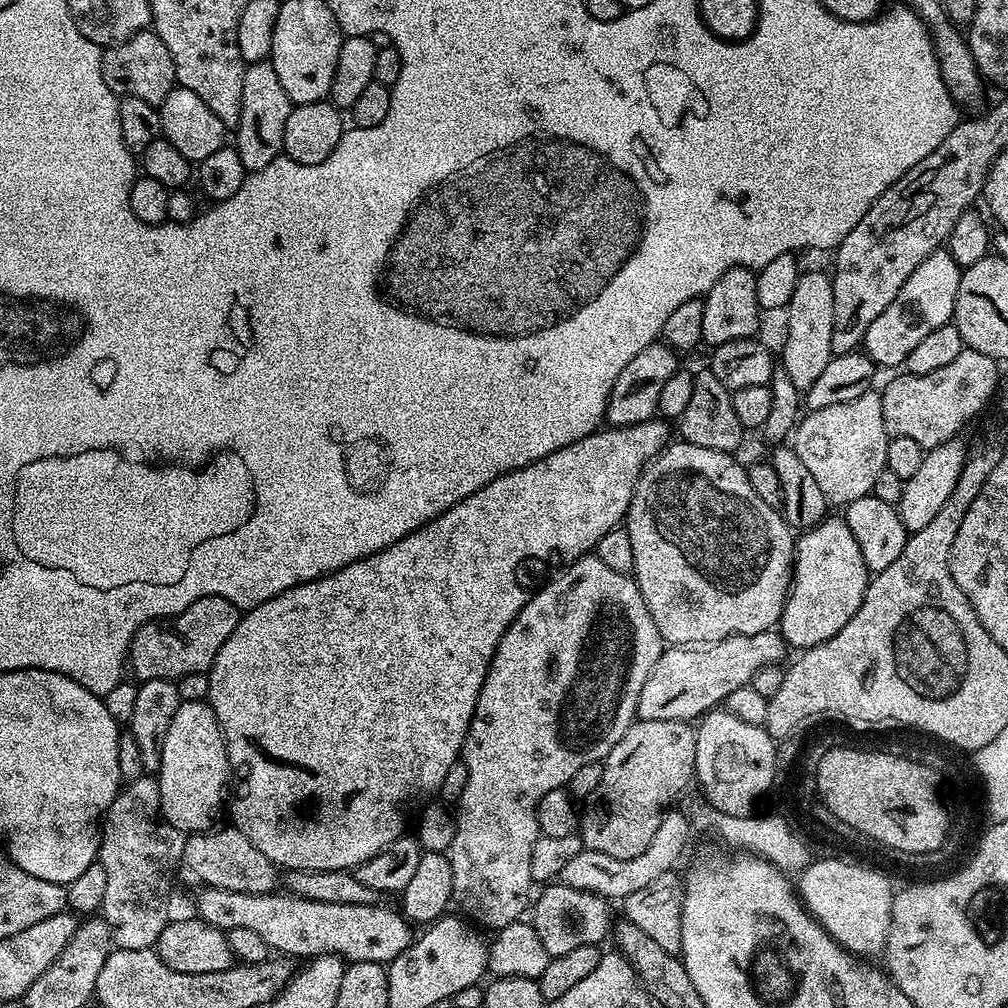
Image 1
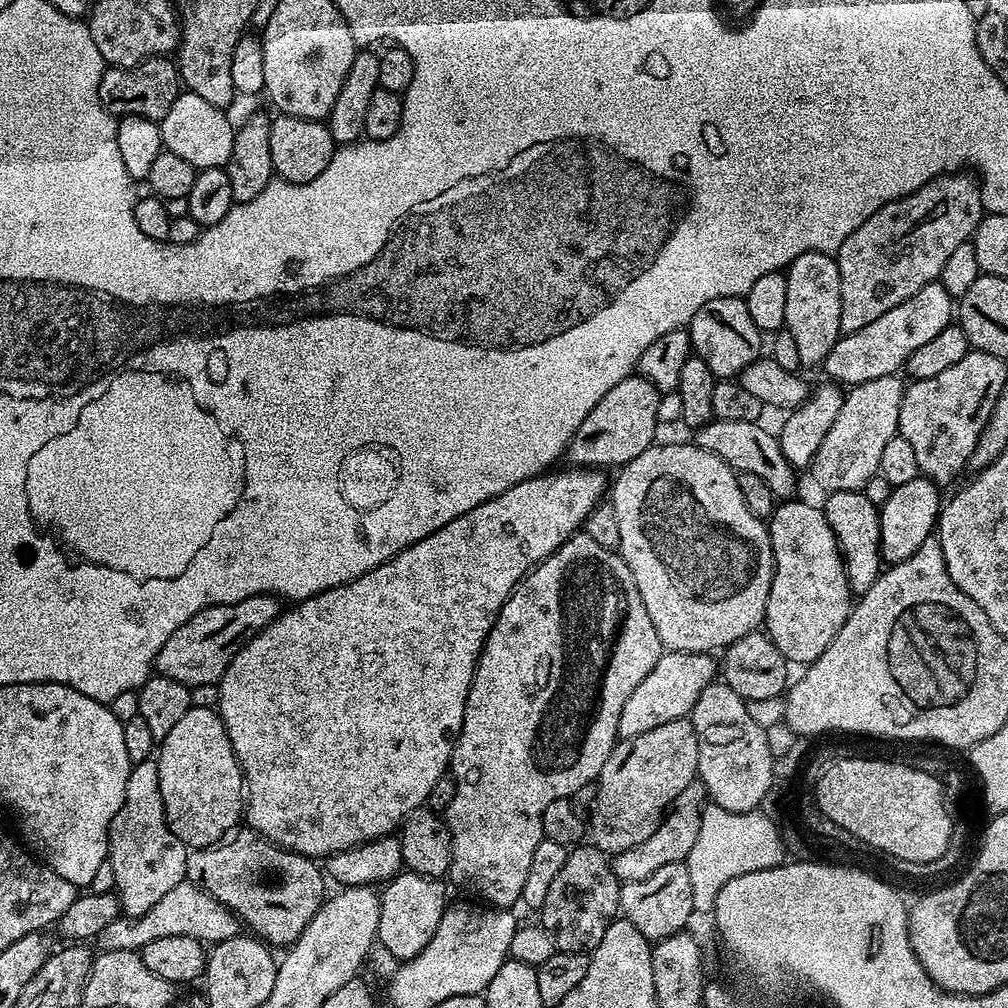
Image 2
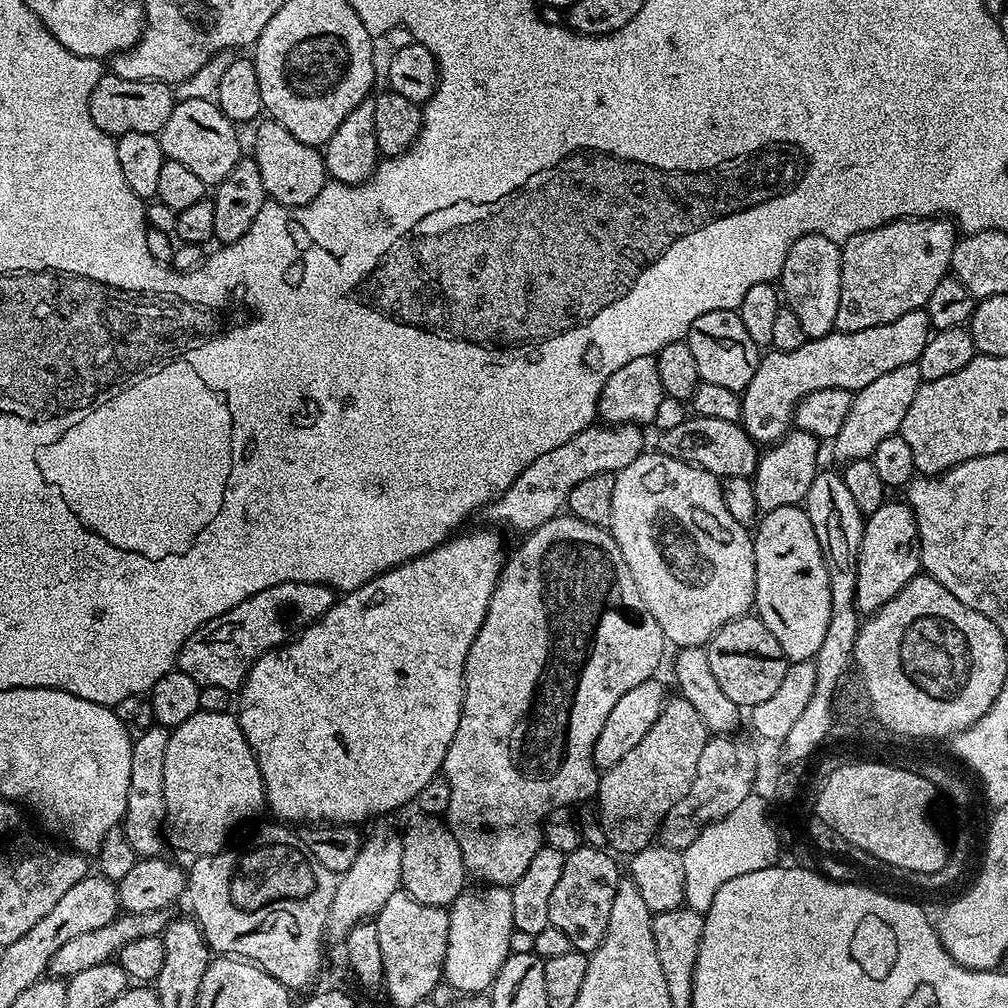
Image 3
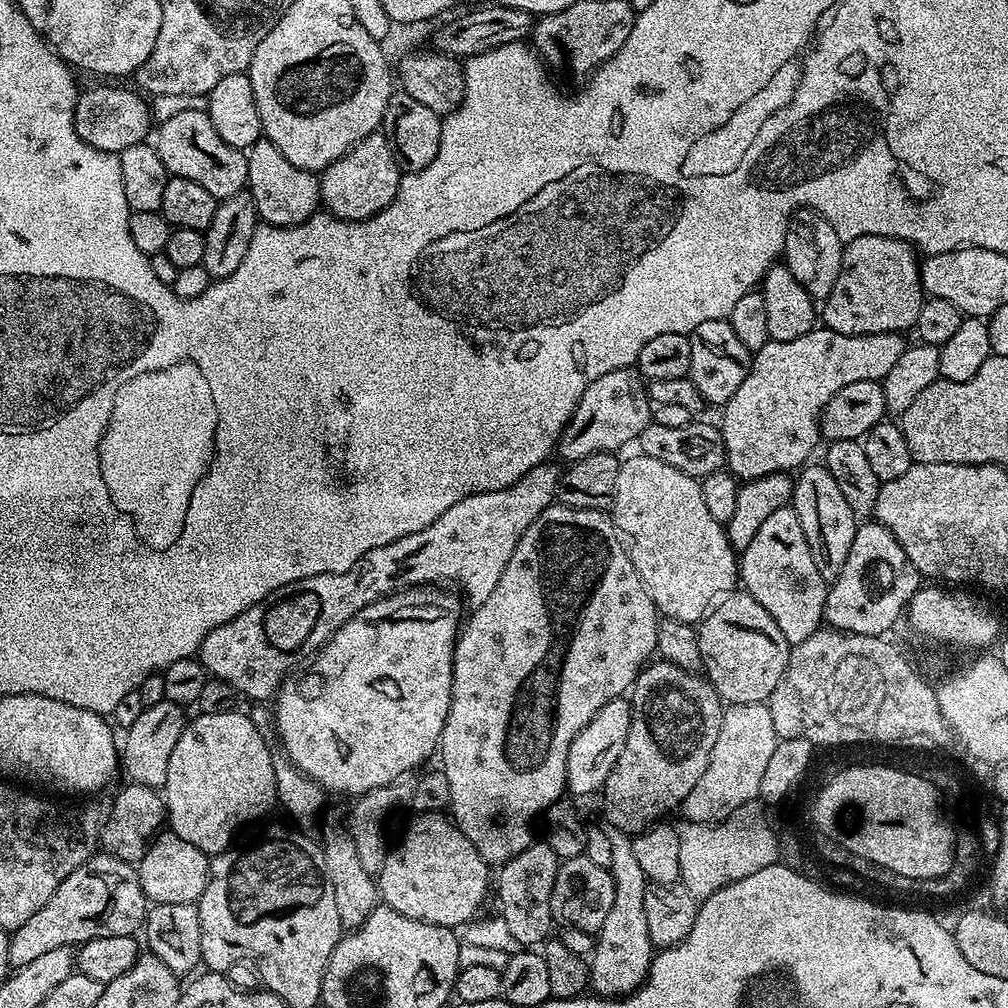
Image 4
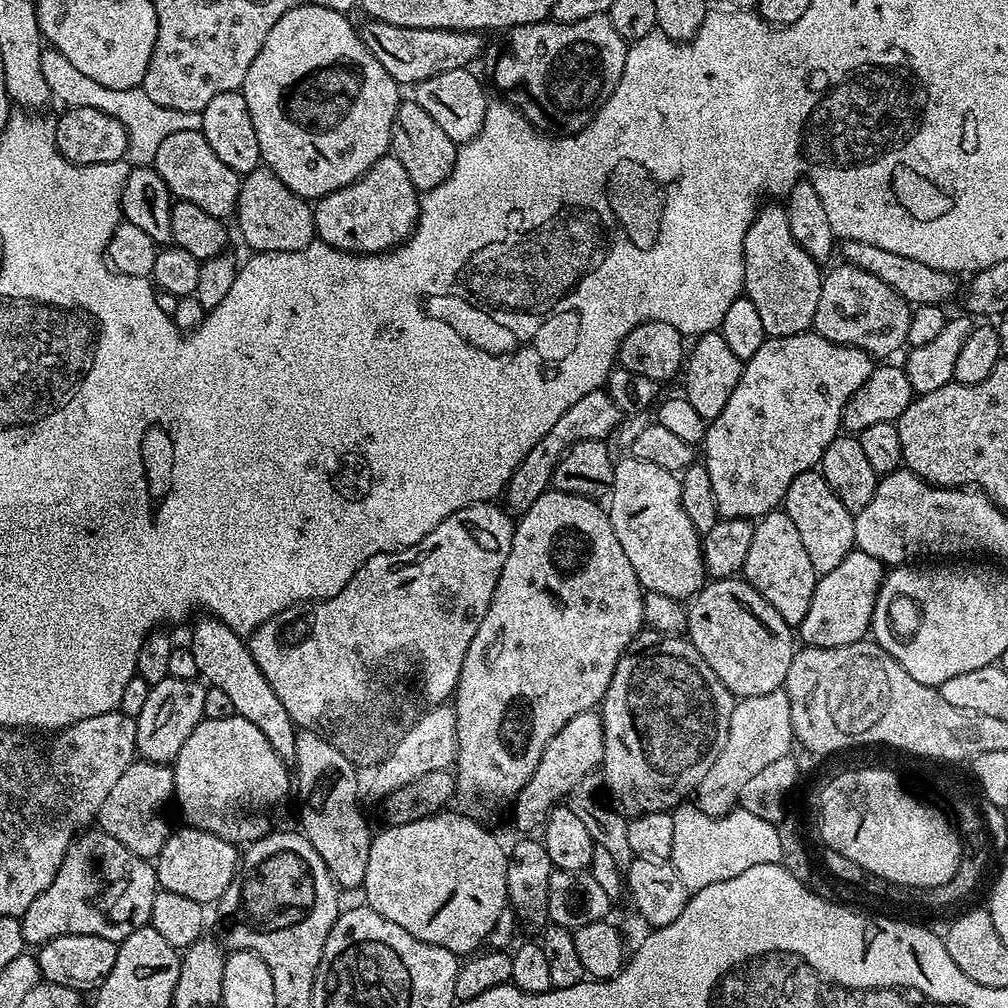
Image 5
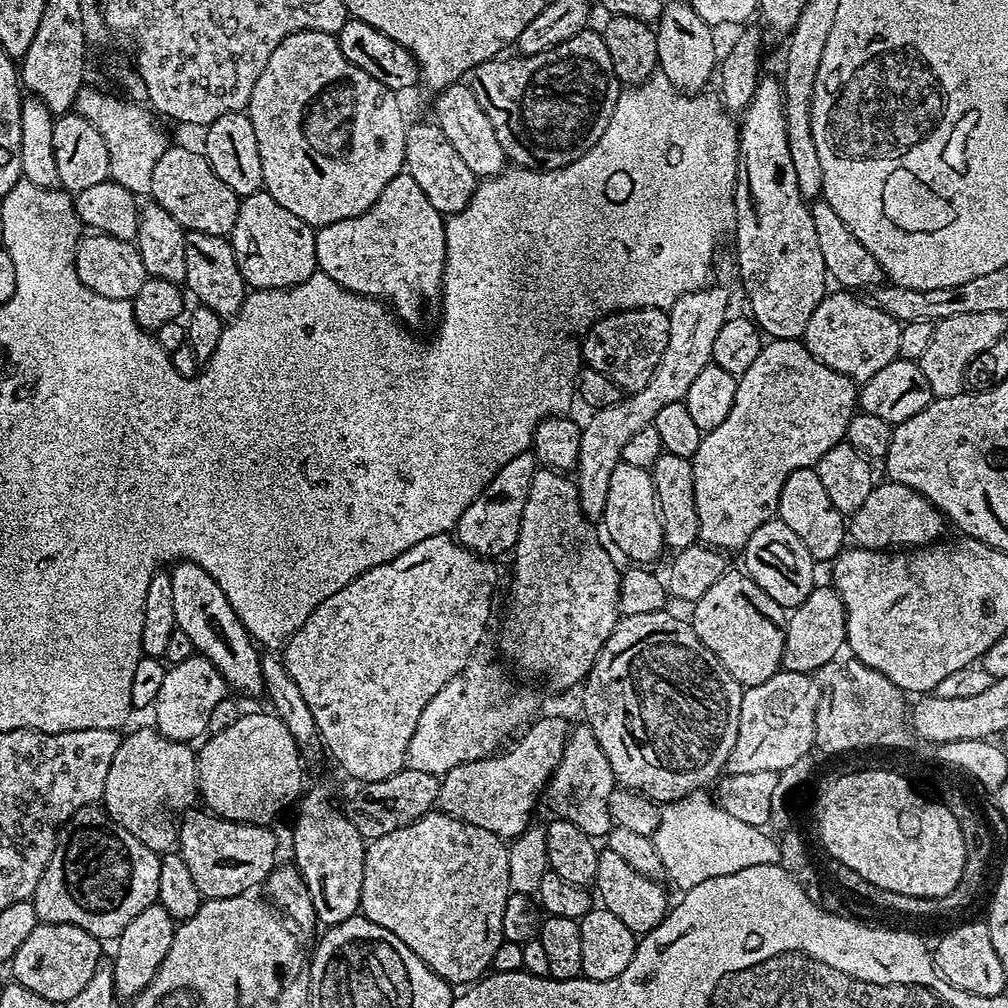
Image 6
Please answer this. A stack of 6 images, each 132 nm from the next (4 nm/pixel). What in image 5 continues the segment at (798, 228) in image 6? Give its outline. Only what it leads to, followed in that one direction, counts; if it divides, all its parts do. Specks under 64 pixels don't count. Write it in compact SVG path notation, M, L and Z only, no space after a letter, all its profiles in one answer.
M776 202L765 204L768 205L757 211L746 230L743 295L758 309L765 337L793 336L812 328L814 310L818 310L822 268L790 234L790 222L783 207Z

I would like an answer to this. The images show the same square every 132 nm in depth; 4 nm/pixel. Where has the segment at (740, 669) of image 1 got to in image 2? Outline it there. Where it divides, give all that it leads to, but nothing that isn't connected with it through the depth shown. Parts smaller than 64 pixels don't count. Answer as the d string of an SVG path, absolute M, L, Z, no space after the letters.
M665 651L654 670L650 670L650 674L638 682L634 694L626 698L626 706L622 706L622 715L618 718L618 737L629 740L638 734L646 734L646 730L654 730L659 724L685 719L694 702L698 702L698 694L717 679L718 664L712 659L706 652Z

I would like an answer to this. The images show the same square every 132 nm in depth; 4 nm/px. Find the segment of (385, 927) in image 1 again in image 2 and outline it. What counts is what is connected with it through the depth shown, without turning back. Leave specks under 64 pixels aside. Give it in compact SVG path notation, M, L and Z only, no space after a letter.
M187 882L174 886L159 902L154 902L150 910L141 916L116 917L110 926L106 926L95 937L94 944L100 952L110 950L130 950L135 952L145 948L150 942L158 938L170 938L173 934L186 934L190 938L199 940L205 945L211 946L222 942L226 938L234 938L241 935L242 925L240 920L222 902L218 902L206 890L202 890L196 884Z

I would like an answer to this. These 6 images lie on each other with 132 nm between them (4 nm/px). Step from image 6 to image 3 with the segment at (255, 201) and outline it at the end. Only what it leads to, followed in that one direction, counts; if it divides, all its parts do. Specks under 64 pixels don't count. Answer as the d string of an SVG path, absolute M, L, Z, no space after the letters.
M264 118L256 126L256 141L252 144L251 155L258 162L265 197L271 203L287 208L297 208L314 202L314 198L322 194L324 185L330 180L328 172L324 169L321 149L311 148L306 142L300 142L277 120Z

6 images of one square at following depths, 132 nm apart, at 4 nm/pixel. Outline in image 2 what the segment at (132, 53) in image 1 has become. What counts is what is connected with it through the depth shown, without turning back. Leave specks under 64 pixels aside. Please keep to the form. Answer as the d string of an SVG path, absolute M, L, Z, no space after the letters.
M152 56L132 68L105 67L100 83L100 101L107 112L119 118L137 116L159 122L170 114L170 106L180 97L180 69L168 56Z

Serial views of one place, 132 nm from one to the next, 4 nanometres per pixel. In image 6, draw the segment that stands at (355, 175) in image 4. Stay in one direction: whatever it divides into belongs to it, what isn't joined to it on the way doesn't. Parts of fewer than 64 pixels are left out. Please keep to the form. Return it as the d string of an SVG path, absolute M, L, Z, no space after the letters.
M401 170L397 176L390 178L390 182L386 182L386 188L364 212L315 229L317 269L334 278L334 282L338 282L338 286L346 290L363 296L375 296L376 299L387 302L409 329L416 330L424 320L424 312L431 308L433 311L440 302L446 256L444 222L445 217L434 210L430 198L422 194L418 182L414 182L414 178L410 178L406 170Z

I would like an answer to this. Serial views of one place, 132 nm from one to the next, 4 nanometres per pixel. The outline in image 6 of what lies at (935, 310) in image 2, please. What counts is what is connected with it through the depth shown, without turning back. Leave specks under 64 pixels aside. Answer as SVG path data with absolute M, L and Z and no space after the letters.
M769 339L761 347L758 358L754 358L750 370L738 377L730 414L719 426L714 426L714 430L701 435L698 450L692 456L700 540L710 548L744 549L746 542L750 542L750 534L754 534L762 522L777 515L786 478L790 478L794 470L815 468L826 450L847 437L850 418L857 411L857 381L818 362L800 340Z

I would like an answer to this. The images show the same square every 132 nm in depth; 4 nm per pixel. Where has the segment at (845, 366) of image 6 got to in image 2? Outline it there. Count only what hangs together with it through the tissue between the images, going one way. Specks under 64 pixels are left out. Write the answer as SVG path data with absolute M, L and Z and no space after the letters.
M945 174L926 182L917 192L911 192L901 200L890 202L879 208L842 246L835 252L834 259L838 266L840 285L842 286L842 318L840 319L841 333L857 332L862 326L870 326L874 318L882 318L886 310L894 310L906 298L918 294L922 286L939 281L942 266L946 266L950 254L958 250L958 246L969 243L976 228L984 219L984 197L982 188L975 179L965 174Z

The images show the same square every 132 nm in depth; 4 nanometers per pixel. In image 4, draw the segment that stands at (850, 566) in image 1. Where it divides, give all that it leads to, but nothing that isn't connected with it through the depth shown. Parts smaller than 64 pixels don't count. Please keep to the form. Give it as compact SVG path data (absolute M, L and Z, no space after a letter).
M791 506L782 510L774 510L774 514L770 514L770 518L766 518L766 522L762 522L762 526L758 529L758 534L754 534L750 546L746 546L738 556L738 580L742 585L743 591L758 602L758 606L762 606L762 610L766 610L766 614L770 614L770 618L774 618L774 622L778 622L778 630L782 630L782 638L786 638L788 645L801 644L806 642L806 638L810 638L815 632L821 631L822 621L824 620L824 603L828 597L829 585L822 578L822 574L818 574L818 566L814 566L814 554L810 554L810 542L806 542L806 533L802 531L802 522L798 522L798 514Z

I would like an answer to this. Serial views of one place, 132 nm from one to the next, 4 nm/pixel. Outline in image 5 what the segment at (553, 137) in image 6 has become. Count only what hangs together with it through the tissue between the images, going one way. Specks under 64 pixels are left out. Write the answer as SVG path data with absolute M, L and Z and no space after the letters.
M605 14L594 18L582 18L578 22L558 24L555 20L539 20L537 24L520 24L507 33L508 41L492 64L492 80L503 99L520 109L524 117L537 130L552 130L560 134L575 134L584 129L598 114L605 102L614 94L614 86L624 73L628 57L629 41L614 30L614 22Z

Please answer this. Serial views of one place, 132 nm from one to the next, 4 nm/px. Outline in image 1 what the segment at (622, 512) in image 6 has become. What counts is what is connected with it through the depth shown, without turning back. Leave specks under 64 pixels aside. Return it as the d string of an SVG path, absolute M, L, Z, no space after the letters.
M672 442L645 468L636 483L626 517L626 527L634 549L632 576L646 602L646 610L650 610L650 618L654 618L654 626L658 626L660 636L669 645L703 646L716 644L728 636L749 636L759 632L771 632L779 625L784 603L788 601L788 593L792 587L792 561L796 551L793 529L788 527L783 515L777 509L766 506L766 502L758 498L754 486L750 486L747 467L743 463L740 465L736 459L735 455L726 452L706 450L706 446Z

